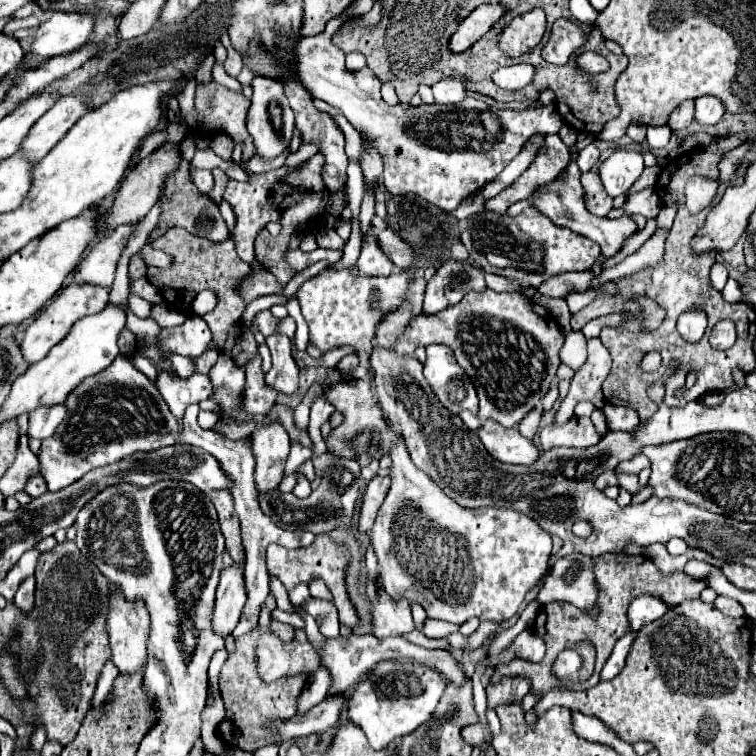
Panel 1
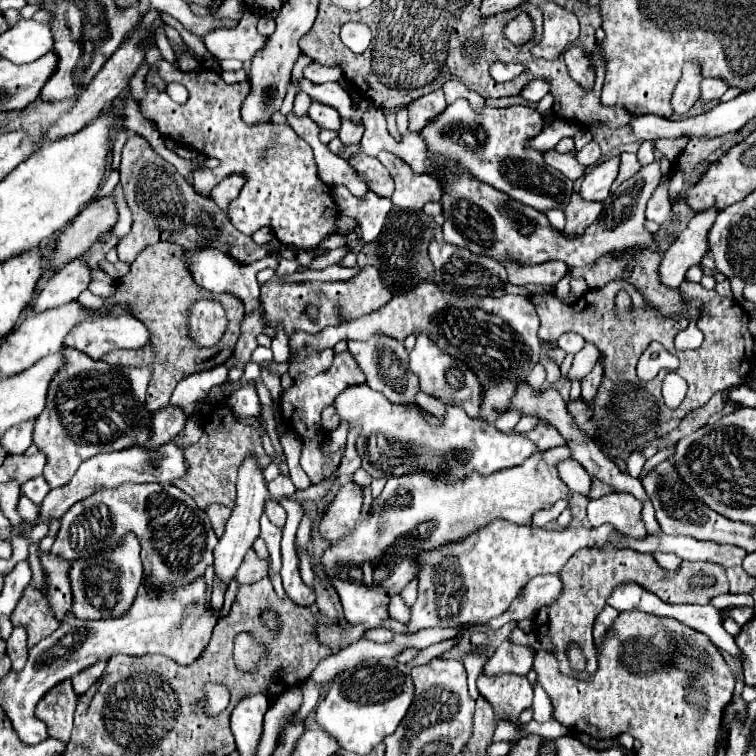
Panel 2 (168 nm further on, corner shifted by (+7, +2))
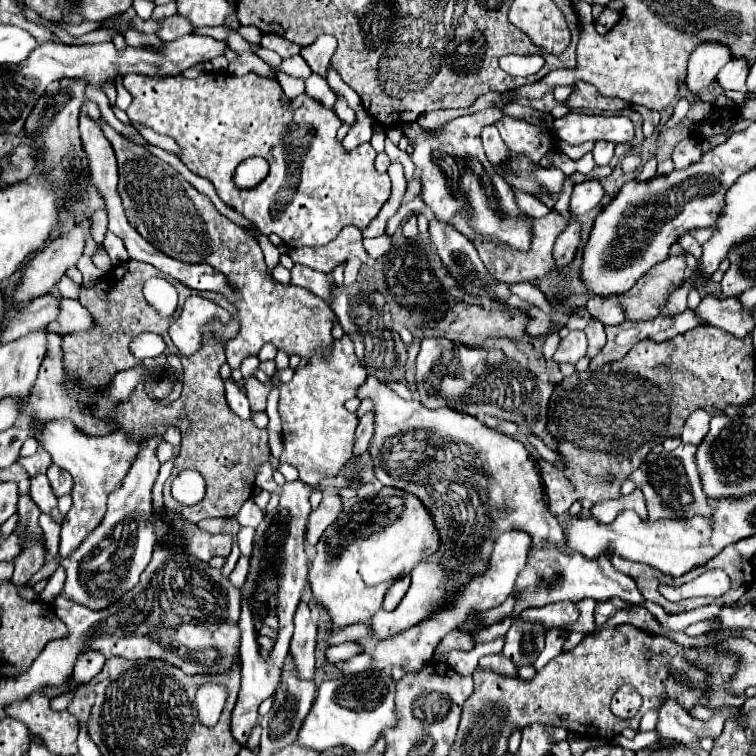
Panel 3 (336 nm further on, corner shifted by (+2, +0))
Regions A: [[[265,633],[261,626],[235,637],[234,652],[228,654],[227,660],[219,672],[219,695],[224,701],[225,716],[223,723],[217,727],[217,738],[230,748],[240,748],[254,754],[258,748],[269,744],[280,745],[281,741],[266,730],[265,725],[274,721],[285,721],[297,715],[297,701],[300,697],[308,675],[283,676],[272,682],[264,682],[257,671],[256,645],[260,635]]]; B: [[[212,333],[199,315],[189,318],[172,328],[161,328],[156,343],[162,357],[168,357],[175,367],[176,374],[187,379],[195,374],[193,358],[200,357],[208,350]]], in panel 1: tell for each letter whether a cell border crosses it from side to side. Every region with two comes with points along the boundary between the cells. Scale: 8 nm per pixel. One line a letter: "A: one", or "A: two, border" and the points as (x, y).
A: one
B: two, border (165, 356), (168, 353), (177, 353), (185, 356), (188, 355), (192, 358)

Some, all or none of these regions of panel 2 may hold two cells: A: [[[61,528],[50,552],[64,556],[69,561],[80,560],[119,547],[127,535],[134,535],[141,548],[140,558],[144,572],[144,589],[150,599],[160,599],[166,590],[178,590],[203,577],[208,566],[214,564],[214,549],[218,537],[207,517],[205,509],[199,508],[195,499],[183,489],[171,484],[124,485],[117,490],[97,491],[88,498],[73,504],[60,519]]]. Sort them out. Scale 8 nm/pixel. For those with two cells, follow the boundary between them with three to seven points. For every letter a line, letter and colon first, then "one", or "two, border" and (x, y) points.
A: one

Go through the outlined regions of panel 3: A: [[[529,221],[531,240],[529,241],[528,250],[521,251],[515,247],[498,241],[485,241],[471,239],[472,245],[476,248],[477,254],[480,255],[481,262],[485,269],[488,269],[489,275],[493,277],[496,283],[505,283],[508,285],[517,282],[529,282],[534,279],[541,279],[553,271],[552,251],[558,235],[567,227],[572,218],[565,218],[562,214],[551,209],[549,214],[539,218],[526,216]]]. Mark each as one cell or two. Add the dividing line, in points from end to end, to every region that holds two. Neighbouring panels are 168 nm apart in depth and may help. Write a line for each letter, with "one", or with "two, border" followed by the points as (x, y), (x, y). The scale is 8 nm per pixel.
A: one

